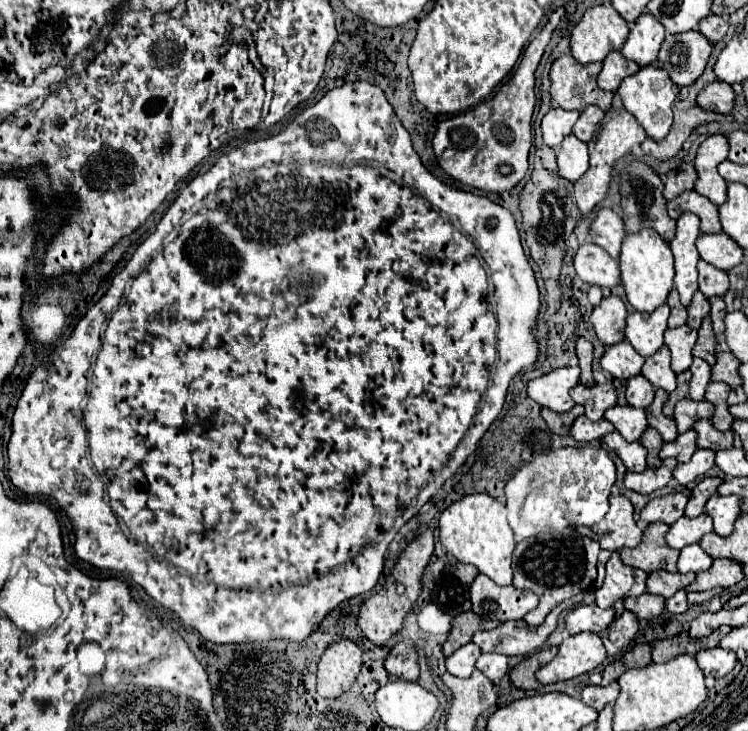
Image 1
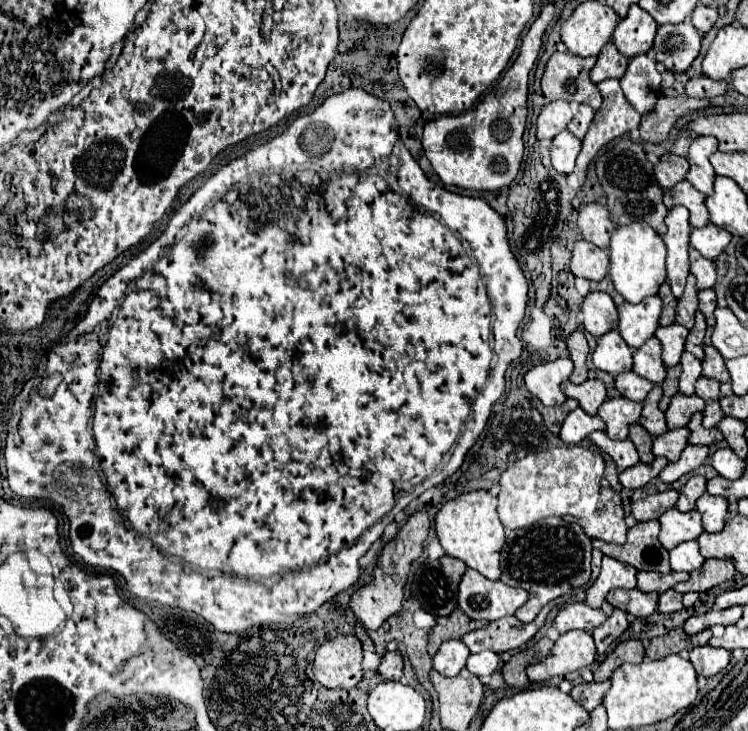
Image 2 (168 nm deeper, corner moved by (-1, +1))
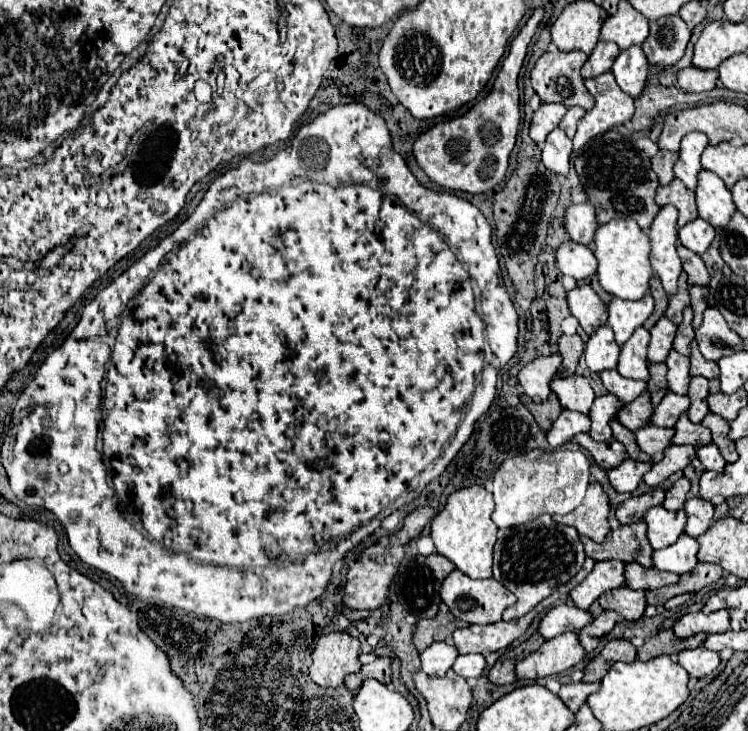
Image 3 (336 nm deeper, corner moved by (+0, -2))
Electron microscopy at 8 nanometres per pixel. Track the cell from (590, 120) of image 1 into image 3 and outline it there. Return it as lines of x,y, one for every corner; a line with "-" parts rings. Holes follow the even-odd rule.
571,107
571,109
567,111
567,115
561,119
559,129
563,129
563,131
567,133
567,137
573,137
575,131
577,131
577,123
579,123
579,119
583,119
583,115
585,115
585,109
581,109
581,107

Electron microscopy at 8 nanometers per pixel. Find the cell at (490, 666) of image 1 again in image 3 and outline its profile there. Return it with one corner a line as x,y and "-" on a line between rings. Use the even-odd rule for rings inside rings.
459,655
457,661
453,663
453,671
465,679
481,677
483,669
485,669
485,657
483,655

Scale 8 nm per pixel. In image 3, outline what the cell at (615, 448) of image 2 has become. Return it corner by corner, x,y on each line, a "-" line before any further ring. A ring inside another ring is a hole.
579,433
573,437
575,443
579,443
583,449
587,449
591,453
591,457
597,461
599,467
603,469
613,469
619,467
619,463
623,463
623,459
627,457
627,453
623,451
623,443
619,443
617,439
599,443
595,439
591,439
587,433

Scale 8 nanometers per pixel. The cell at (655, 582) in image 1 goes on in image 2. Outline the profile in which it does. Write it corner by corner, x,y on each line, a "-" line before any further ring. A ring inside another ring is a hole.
640,570
636,574
636,580
638,580
636,588
642,590
642,592
658,592
658,594
662,594
662,592
670,590
674,584
686,582
688,576
690,576
688,572
670,572
670,574
664,576
660,572
644,572
644,570

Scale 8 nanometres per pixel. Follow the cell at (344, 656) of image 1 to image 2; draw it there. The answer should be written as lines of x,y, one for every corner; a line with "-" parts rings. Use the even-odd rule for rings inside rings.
354,634
322,644
314,658
314,676
326,688
354,688
362,680
362,644

